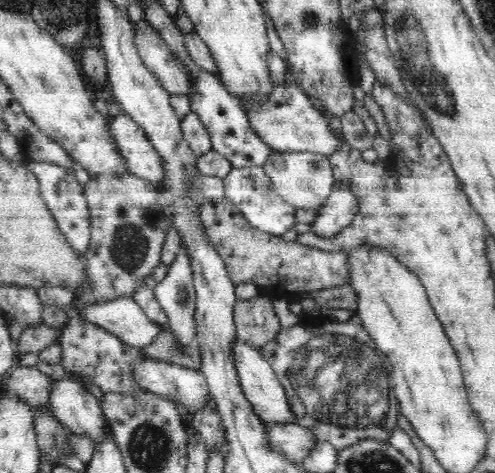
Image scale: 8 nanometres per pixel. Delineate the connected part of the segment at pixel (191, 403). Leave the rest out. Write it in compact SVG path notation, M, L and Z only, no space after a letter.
M147 358L134 366L132 377L146 392L183 404L192 414L209 400L205 376L196 369Z

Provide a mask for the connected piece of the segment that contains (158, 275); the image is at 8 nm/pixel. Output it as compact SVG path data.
M161 262L152 270L150 276L146 276L146 278L140 282L138 290L136 290L132 296L136 303L142 307L144 313L148 315L148 318L150 318L153 323L158 323L162 326L168 326L169 320L162 305L157 301L153 288L156 288L159 281L166 276L168 269L169 266Z

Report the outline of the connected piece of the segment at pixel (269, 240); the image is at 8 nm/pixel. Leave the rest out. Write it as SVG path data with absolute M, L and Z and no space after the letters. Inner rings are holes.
M228 197L221 201L206 200L200 207L199 217L207 239L222 258L230 280L234 284L252 283L259 290L270 290L276 296L276 288L296 296L304 292L316 292L346 285L350 280L348 256L302 246L291 236L283 237L266 233L252 226Z

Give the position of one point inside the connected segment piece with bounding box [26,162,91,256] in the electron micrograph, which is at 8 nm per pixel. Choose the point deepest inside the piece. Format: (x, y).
(64, 195)

